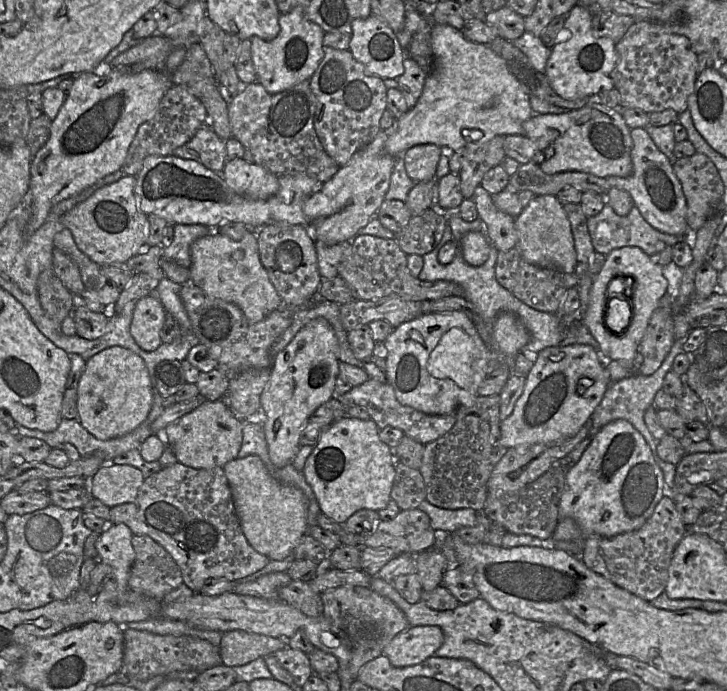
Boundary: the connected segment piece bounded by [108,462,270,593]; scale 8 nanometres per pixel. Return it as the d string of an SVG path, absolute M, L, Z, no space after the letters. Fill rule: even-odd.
M175 463L144 479L133 502L110 508L108 524L124 524L137 536L146 535L159 543L178 564L183 583L200 593L207 579L224 578L235 582L266 566L270 561L247 542L235 514L230 486L222 467L196 469Z

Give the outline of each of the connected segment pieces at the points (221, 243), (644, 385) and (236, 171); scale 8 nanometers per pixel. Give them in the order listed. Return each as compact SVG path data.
M212 232L191 245L190 255L190 282L209 297L237 305L250 323L260 322L270 313L283 308L282 299L261 265L254 232L248 232L239 241Z
M687 335L674 342L669 354L653 375L643 376L640 374L633 374L628 378L611 383L600 404L591 416L591 419L588 423L587 437L593 437L603 426L612 421L626 420L631 423L633 427L643 436L651 449L652 455L657 454L656 446L658 441L656 441L649 432L644 421L644 414L649 407L653 406L654 397L656 393L662 389L664 378L666 374L672 370L674 359L677 355L683 353L683 345L686 340Z
M241 158L227 160L220 175L233 192L253 200L266 200L279 189L278 176Z

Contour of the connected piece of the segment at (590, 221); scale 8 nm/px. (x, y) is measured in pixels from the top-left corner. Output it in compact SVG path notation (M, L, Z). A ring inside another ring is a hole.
M605 203L598 215L587 218L587 227L594 250L603 255L608 255L615 249L629 246L638 247L644 253L653 257L657 254L655 245L658 241L663 241L667 246L673 248L676 243L686 239L686 235L681 237L656 230L642 217L636 205L628 215L619 216L614 212L609 203Z

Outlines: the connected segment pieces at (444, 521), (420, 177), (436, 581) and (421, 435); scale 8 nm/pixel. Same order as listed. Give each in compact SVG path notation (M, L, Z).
M426 500L422 501L418 509L427 514L431 527L438 534L452 533L460 528L473 527L478 523L478 514L483 513L483 510L476 511L470 508L455 510L438 508Z
M419 144L406 150L401 158L409 178L415 183L436 180L436 170L442 155L434 144Z
M428 549L416 556L416 574L423 591L433 591L442 584L443 575L448 569L448 562L437 549Z
M369 378L360 386L353 387L338 399L345 407L359 406L363 408L376 423L379 429L391 426L401 430L404 436L426 445L448 433L456 423L456 414L429 415L410 406L402 405L388 382L380 382Z

